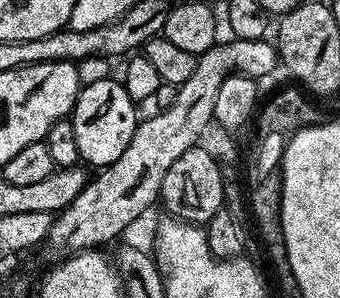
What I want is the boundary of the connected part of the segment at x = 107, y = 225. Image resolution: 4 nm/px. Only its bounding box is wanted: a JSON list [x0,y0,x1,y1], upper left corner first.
[48,38,280,256]

